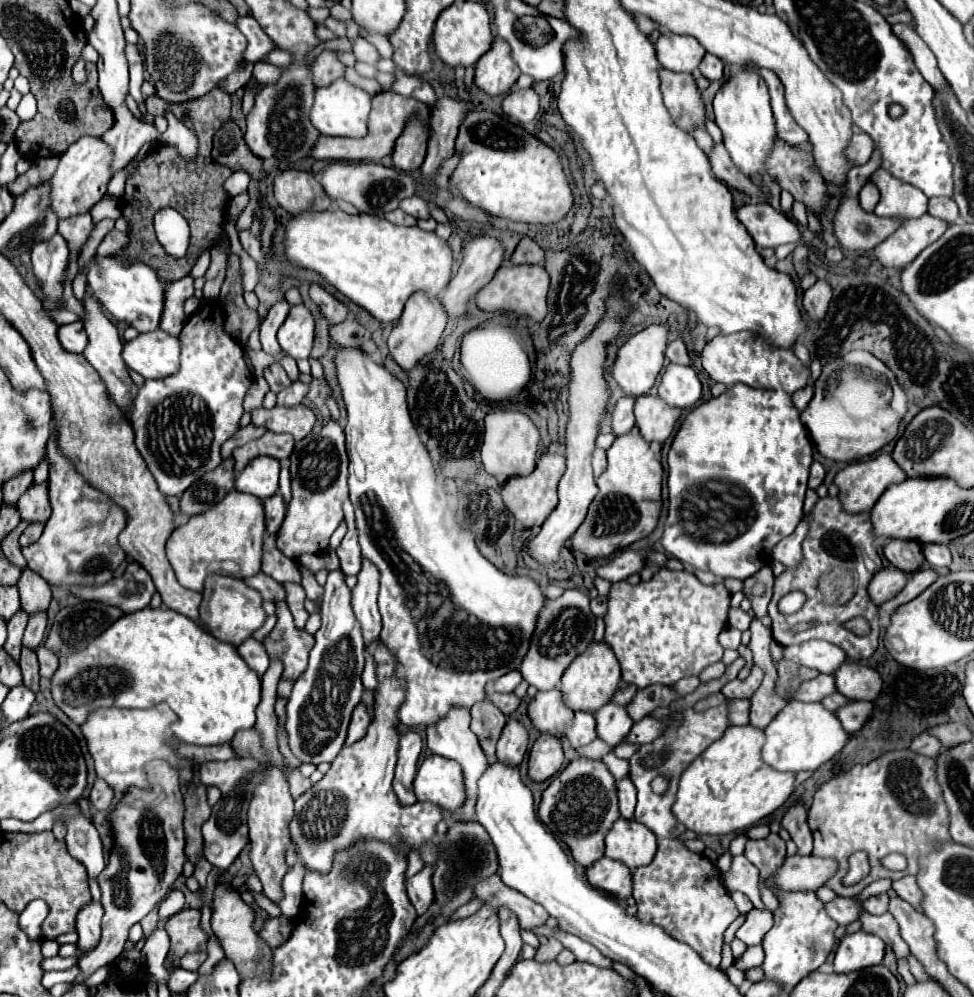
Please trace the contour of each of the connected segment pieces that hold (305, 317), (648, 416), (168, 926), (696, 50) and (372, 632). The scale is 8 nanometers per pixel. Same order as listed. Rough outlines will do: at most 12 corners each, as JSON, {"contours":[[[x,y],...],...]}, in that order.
{"contours":[[[305,305],[289,311],[277,333],[293,359],[309,359],[315,321]],[[649,393],[635,401],[641,435],[663,443],[681,417],[679,407]],[[185,909],[165,923],[175,965],[189,951],[205,951],[201,913]],[[665,33],[657,55],[665,69],[693,75],[705,57],[695,37]],[[363,559],[351,607],[365,645],[381,631],[377,571]]]}

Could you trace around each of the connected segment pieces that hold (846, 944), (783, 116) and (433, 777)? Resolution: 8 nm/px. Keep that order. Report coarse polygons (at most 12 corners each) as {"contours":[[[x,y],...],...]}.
{"contours":[[[857,931],[839,941],[837,973],[879,965],[885,943]],[[769,69],[757,71],[771,95],[777,137],[799,145],[809,135],[791,117],[783,85]],[[429,755],[413,781],[417,801],[463,803],[463,773]]]}

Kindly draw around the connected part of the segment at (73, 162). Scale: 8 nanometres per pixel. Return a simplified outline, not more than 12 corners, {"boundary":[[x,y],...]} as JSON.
{"boundary":[[81,137],[49,189],[57,219],[89,213],[105,195],[111,151]]}

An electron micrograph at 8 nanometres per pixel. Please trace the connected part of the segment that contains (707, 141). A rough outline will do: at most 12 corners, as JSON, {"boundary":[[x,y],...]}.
{"boundary":[[703,127],[693,129],[693,137],[705,153],[711,151],[711,135]]}

